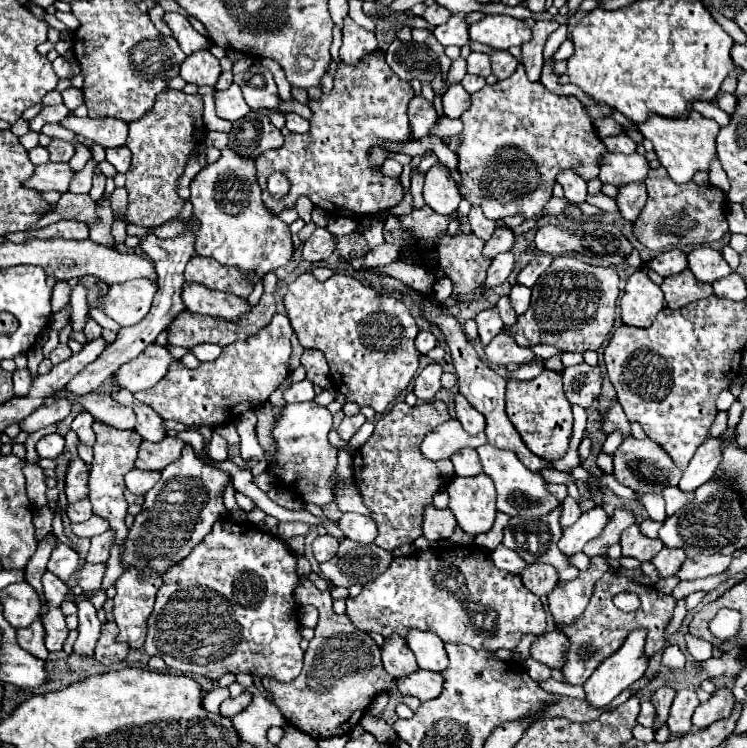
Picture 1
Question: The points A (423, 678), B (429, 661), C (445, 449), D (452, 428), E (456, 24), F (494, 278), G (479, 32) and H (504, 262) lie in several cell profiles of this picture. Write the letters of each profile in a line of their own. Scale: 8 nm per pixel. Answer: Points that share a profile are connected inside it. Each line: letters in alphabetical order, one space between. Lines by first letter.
A
B
C D
E
F H
G

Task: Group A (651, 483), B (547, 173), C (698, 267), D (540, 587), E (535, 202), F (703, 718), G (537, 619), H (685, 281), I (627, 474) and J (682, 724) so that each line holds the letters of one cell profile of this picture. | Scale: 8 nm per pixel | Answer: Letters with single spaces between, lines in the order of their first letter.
A I
B E
C
D
F
G
H
J

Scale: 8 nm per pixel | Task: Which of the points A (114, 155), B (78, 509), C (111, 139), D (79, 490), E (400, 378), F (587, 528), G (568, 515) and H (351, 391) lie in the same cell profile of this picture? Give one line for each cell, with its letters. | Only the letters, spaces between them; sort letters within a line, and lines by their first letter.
A
B
C
D
E H
F
G

